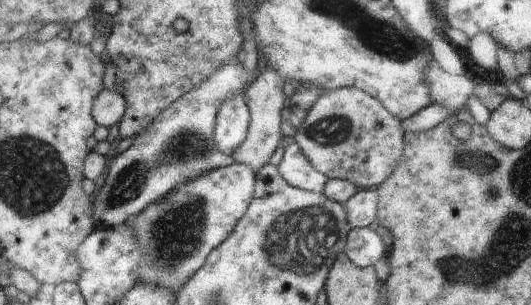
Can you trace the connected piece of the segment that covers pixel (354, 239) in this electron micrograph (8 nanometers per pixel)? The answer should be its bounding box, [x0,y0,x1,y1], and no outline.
[343,226,388,267]

